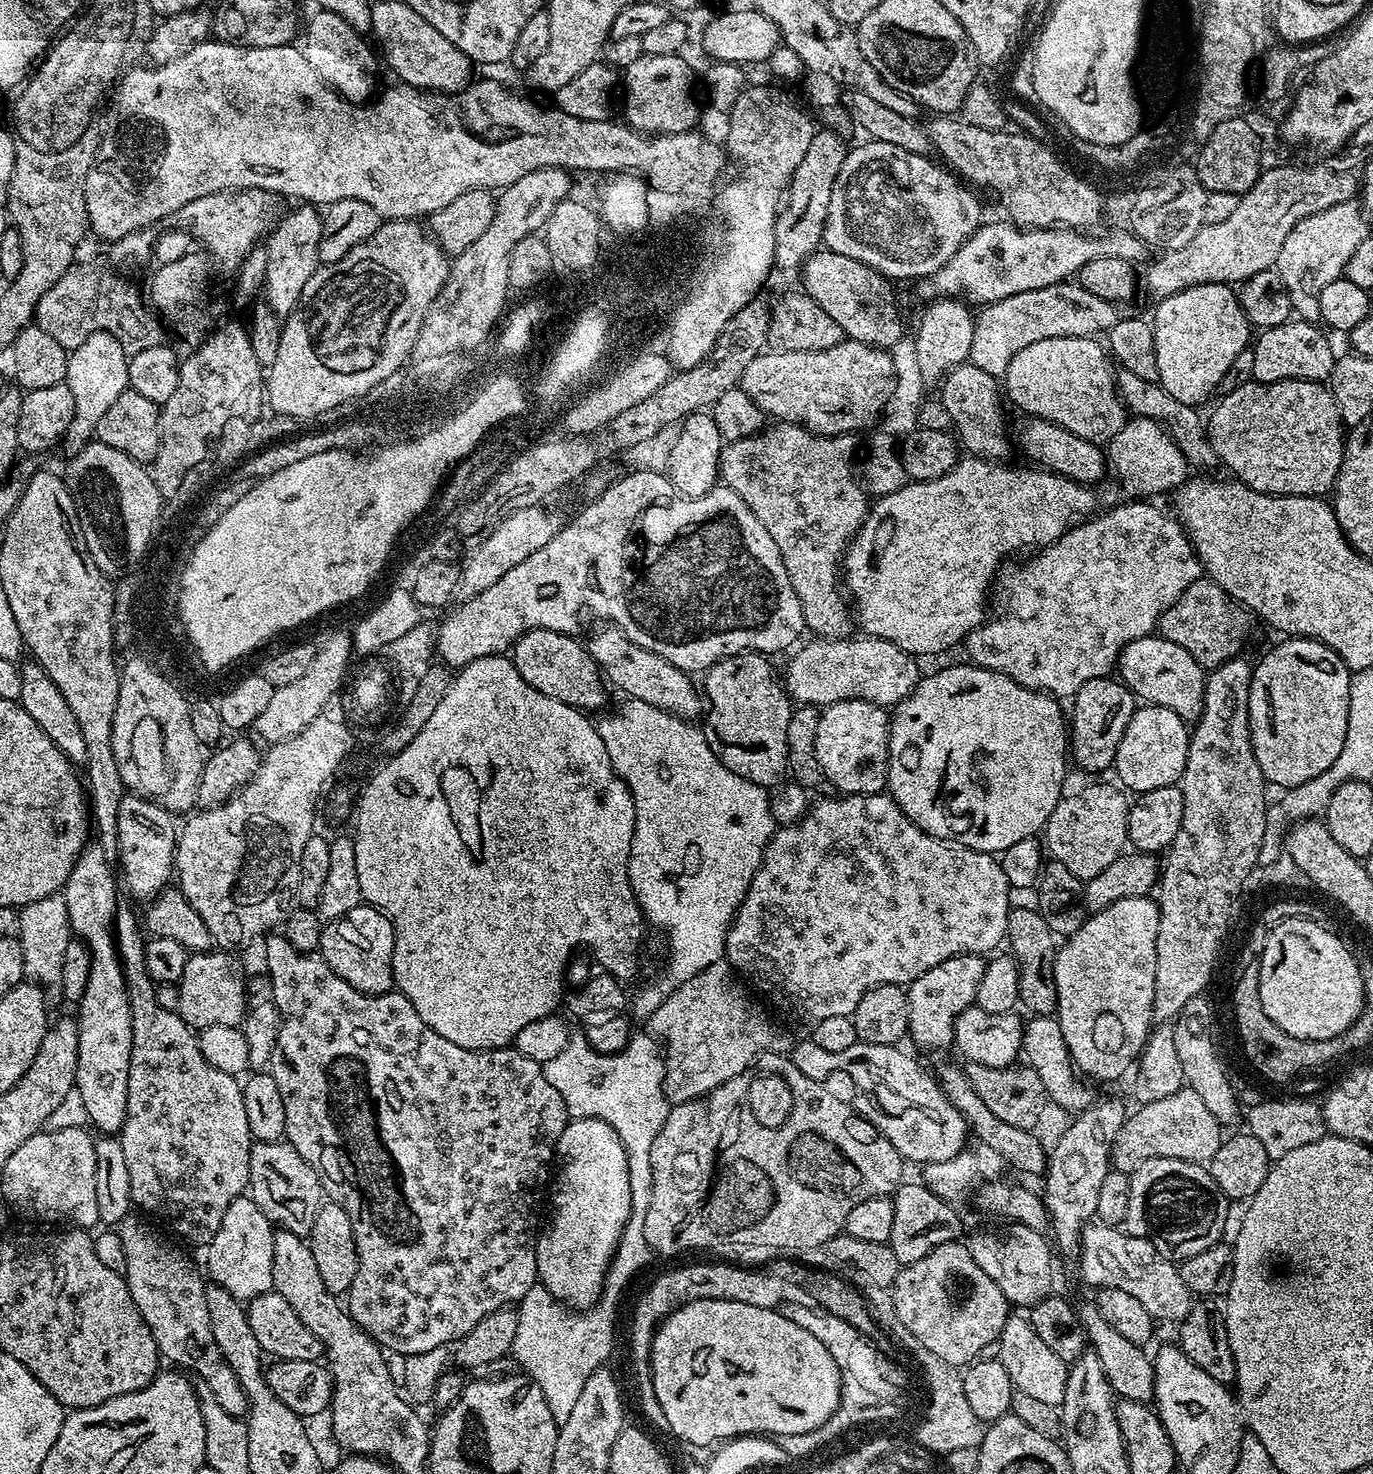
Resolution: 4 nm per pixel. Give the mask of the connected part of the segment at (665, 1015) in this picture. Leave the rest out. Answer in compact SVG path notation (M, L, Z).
M723 963L706 966L702 974L694 974L694 978L682 982L672 991L674 992L670 992L663 1003L646 1018L649 1028L647 1031L662 1045L664 1096L668 1099L669 1105L697 1100L710 1090L722 1086L722 1082L730 1082L730 1078L745 1075L749 1071L747 1068L751 1064L755 1065L762 1056L772 1053L791 1053L794 1037L788 1032L783 1032L764 1013L763 1006L751 996L753 993L737 979L731 967Z

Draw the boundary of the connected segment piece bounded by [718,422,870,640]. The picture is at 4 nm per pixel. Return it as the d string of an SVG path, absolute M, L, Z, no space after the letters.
M776 422L773 425L773 428L765 427L755 436L725 443L720 449L719 479L723 487L738 494L738 498L750 506L754 518L758 518L758 522L766 526L766 534L774 538L774 546L778 546L778 554L782 554L786 574L790 574L790 586L794 586L794 594L798 594L802 602L807 631L812 632L813 637L825 640L851 637L854 616L842 591L842 561L870 507L869 493L858 475L857 465L856 468L852 465L858 460L857 437L852 434L818 436L802 424Z

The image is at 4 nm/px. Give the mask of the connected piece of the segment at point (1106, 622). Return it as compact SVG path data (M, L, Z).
M1124 502L1117 508L1112 508L1109 512L1101 511L1084 521L1083 524L1076 525L1075 528L1068 529L1062 538L1058 538L1055 544L1049 544L1047 548L1039 549L1029 558L1025 564L1016 564L1008 573L995 581L994 584L994 604L996 600L996 616L989 615L983 624L979 624L971 634L968 635L966 647L968 647L967 659L977 668L989 668L995 672L1001 672L1009 676L1014 682L1026 686L1035 692L1046 692L1049 696L1057 698L1075 697L1076 691L1083 684L1090 682L1090 678L1102 678L1112 676L1120 659L1120 651L1130 642L1134 642L1143 636L1151 636L1157 631L1162 614L1170 606L1178 602L1178 598L1194 581L1201 579L1202 569L1200 560L1196 556L1196 551L1192 548L1192 541L1188 538L1180 521L1175 515L1163 512L1160 508L1155 508L1152 502Z

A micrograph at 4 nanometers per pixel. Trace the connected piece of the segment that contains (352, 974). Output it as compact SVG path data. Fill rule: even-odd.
M360 903L354 910L350 910L342 918L327 921L320 929L319 955L324 961L354 990L364 992L368 996L380 996L383 992L393 991L392 959L396 935L392 929L392 922L378 908L371 904Z

